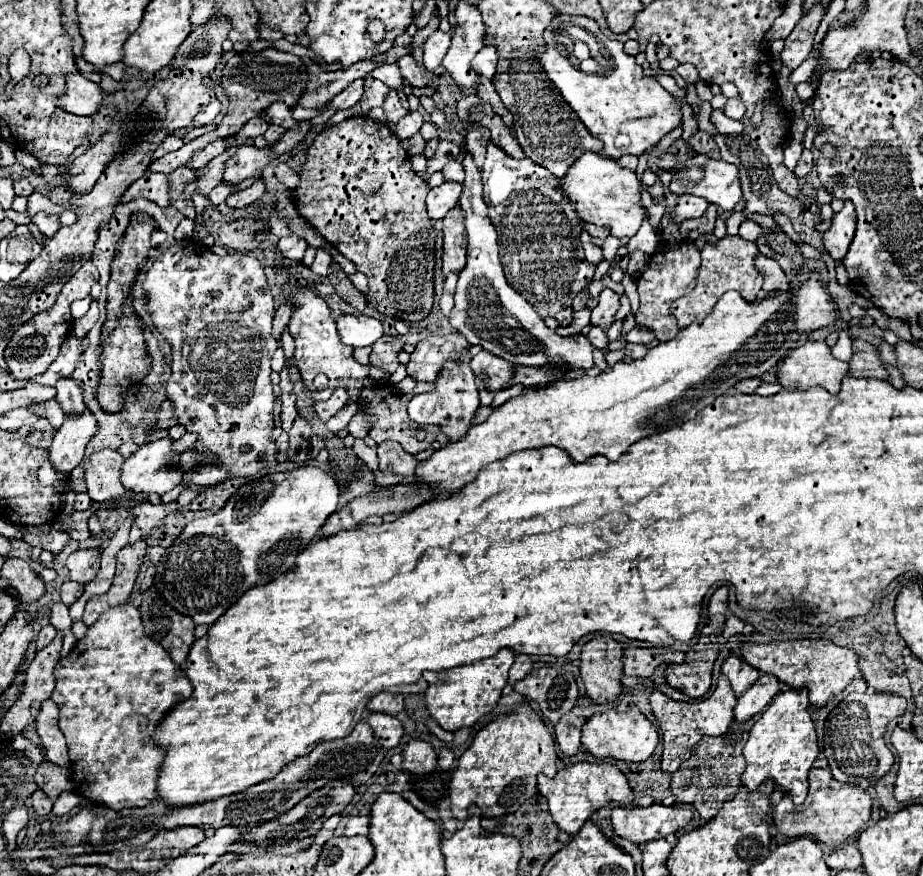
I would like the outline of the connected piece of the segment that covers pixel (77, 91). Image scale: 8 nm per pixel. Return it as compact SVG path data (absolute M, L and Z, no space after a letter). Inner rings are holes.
M73 72L67 76L67 92L59 102L59 106L65 112L93 116L95 112L101 110L103 102L105 102L105 92L99 84L87 80L81 72Z

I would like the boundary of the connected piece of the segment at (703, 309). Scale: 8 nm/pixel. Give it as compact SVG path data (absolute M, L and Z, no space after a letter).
M725 236L725 238L717 240L715 244L705 242L705 246L701 250L703 262L701 262L699 274L697 274L697 284L689 294L675 300L673 310L671 310L675 314L679 326L685 328L695 320L703 320L727 290L737 290L743 294L745 300L755 300L763 286L763 274L755 268L757 254L759 254L759 246L755 242L743 240L741 236Z

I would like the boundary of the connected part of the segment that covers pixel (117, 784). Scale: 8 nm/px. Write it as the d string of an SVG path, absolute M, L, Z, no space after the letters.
M125 602L103 612L103 616L89 626L87 636L77 640L71 654L55 666L55 680L57 686L51 698L61 710L59 728L67 738L75 792L91 802L105 804L111 810L151 804L157 798L155 776L163 760L163 750L153 744L151 732L167 710L171 710L179 700L191 696L191 682L187 680L185 670L177 666L159 644L145 636L139 610Z

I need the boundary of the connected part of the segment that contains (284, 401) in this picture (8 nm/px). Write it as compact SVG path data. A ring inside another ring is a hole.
M285 368L281 372L281 428L291 428L293 420L297 418L297 408L295 408L295 394L291 386L289 370Z

